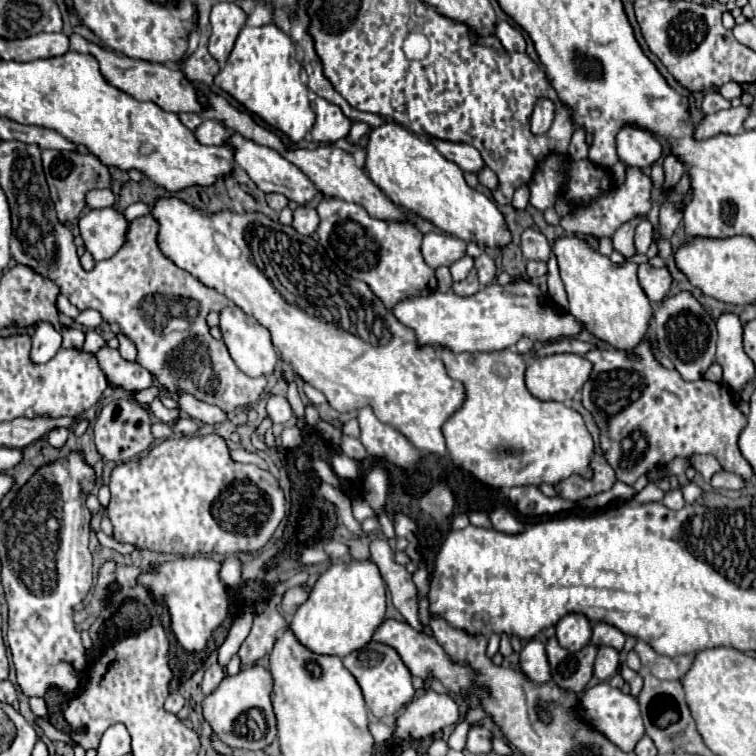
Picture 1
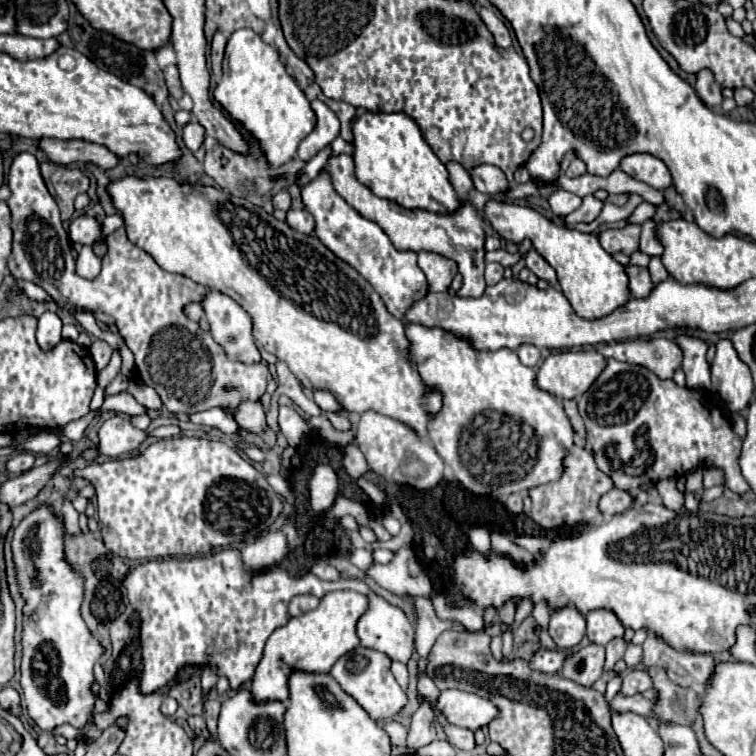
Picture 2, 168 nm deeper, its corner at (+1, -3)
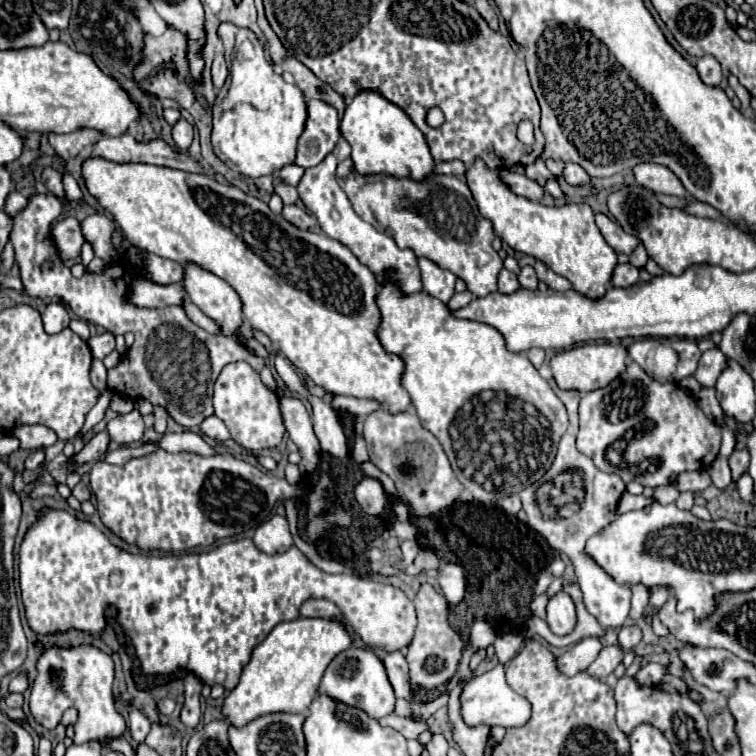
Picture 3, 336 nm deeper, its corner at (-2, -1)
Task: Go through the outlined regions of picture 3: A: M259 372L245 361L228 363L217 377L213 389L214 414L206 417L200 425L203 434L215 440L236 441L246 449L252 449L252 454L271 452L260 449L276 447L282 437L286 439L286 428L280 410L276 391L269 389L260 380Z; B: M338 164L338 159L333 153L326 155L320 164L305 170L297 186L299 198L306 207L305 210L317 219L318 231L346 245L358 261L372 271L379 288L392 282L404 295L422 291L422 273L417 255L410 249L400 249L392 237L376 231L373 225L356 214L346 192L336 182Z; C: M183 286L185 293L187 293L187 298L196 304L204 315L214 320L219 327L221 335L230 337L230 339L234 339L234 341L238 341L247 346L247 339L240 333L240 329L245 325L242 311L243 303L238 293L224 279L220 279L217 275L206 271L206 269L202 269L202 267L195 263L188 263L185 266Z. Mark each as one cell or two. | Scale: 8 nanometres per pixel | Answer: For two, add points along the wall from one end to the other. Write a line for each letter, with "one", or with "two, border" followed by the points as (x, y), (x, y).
A: two, border (214, 414), (228, 429), (230, 440)
B: one
C: one

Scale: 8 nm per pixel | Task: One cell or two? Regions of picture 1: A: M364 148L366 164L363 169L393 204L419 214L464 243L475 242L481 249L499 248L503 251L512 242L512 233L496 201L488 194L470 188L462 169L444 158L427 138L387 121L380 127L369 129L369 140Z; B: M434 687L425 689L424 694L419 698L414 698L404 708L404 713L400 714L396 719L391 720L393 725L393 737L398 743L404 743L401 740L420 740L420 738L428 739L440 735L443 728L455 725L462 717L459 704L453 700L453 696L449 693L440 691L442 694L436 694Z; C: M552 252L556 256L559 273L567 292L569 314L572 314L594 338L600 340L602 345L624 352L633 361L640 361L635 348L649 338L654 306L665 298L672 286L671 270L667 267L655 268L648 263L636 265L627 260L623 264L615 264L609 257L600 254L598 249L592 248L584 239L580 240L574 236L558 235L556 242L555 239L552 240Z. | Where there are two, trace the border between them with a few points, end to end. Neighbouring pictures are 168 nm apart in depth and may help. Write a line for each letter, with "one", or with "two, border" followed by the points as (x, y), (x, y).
A: one
B: one
C: two, border (638, 265), (636, 269), (637, 280), (653, 306)

